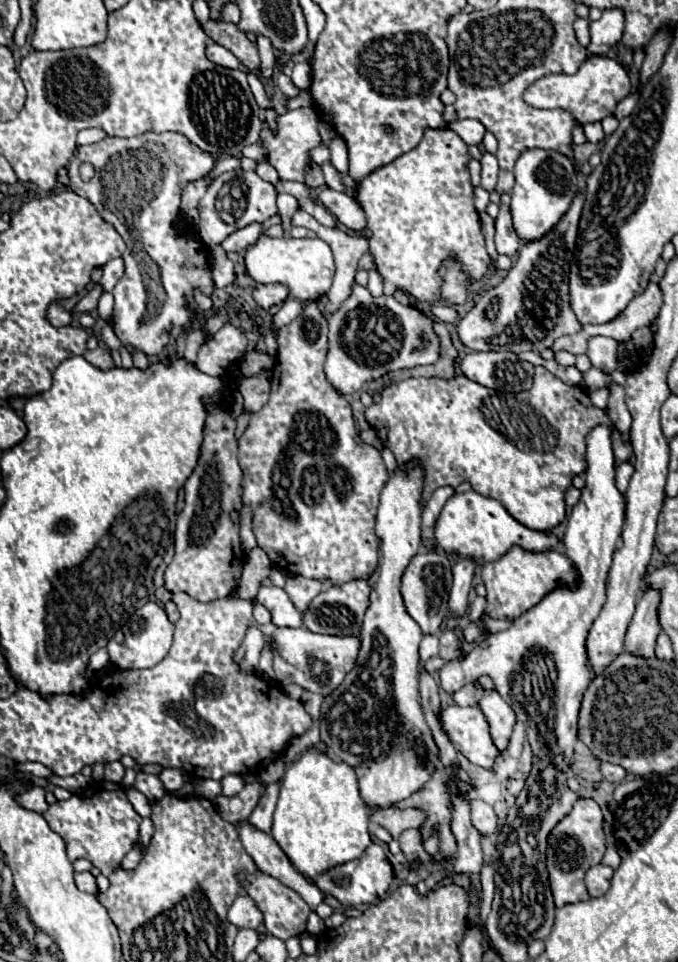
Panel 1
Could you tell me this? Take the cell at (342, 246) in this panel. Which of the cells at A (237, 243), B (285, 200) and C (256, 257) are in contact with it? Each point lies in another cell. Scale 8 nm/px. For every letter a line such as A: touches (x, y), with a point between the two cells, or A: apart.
A: apart
B: touches (292, 216)
C: touches (333, 259)

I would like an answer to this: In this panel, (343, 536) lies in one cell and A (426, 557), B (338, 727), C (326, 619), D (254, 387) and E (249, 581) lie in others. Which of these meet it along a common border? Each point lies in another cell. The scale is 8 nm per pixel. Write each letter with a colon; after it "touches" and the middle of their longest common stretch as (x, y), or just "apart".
A: apart
B: touches (374, 526)
C: touches (347, 581)
D: touches (269, 394)
E: touches (266, 553)

